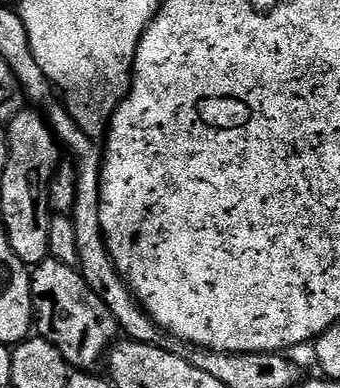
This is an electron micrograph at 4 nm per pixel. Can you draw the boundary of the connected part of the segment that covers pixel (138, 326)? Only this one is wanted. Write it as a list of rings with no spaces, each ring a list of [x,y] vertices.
[[[66,104],[51,105],[45,109],[45,120],[51,126],[51,132],[55,135],[55,140],[59,142],[64,150],[67,149],[73,156],[79,157],[79,178],[75,185],[75,213],[73,220],[76,227],[76,245],[79,247],[79,264],[83,278],[89,283],[89,287],[109,307],[109,311],[115,317],[115,322],[119,324],[122,336],[132,341],[140,341],[146,345],[163,345],[165,334],[156,325],[155,320],[147,314],[142,305],[135,298],[131,288],[124,283],[115,263],[110,255],[107,240],[101,227],[101,191],[99,182],[101,180],[101,149],[96,138],[85,135],[81,127],[71,116],[70,108]]]

